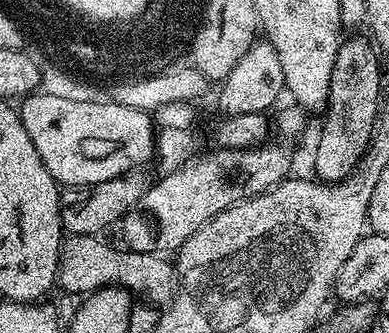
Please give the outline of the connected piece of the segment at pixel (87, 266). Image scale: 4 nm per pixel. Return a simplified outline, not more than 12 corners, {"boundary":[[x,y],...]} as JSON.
{"boundary":[[76,233],[59,252],[58,288],[122,287],[166,306],[177,292],[162,253],[114,249]]}

